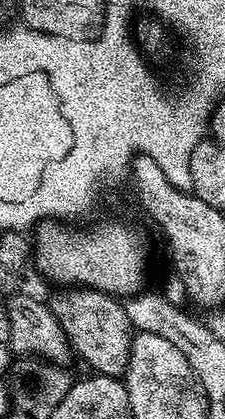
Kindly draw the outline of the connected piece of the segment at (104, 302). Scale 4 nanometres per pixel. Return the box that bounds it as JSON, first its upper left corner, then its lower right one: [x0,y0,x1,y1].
[49,290,133,377]

